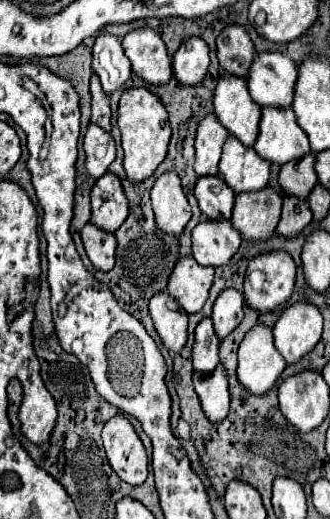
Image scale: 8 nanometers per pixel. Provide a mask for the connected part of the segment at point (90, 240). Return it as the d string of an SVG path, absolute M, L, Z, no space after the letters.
M90 222L82 228L80 234L82 234L84 250L90 258L90 262L94 264L94 268L108 272L114 266L114 252L116 252L114 234L106 232L106 230L100 230Z

